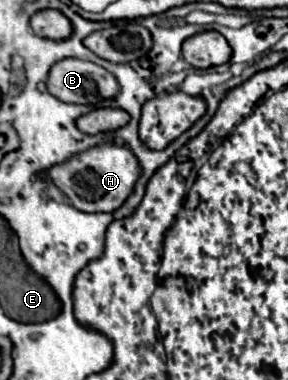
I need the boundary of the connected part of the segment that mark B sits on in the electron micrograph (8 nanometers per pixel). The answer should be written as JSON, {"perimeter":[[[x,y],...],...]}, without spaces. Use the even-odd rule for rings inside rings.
{"perimeter":[[[63,58],[51,66],[47,90],[61,102],[97,106],[99,102],[117,96],[119,84],[111,72],[93,62]]]}

